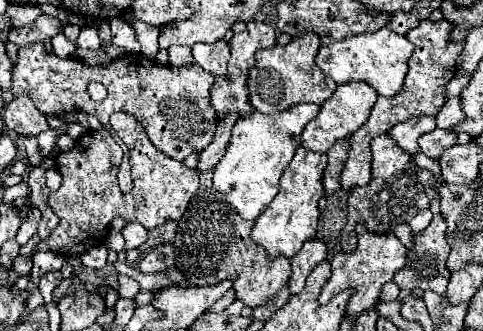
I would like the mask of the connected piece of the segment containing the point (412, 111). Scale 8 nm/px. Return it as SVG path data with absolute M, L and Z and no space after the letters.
M424 19L420 21L418 27L408 31L408 39L414 43L414 55L408 61L410 69L406 73L404 85L396 97L378 97L368 121L350 135L350 157L346 161L346 167L342 171L342 187L344 191L350 191L354 185L368 185L370 181L370 143L376 135L388 133L396 123L402 123L410 117L420 117L420 115L436 115L438 109L446 101L446 83L456 75L456 59L462 53L464 41L452 41L452 23L442 19L442 21L430 21Z

